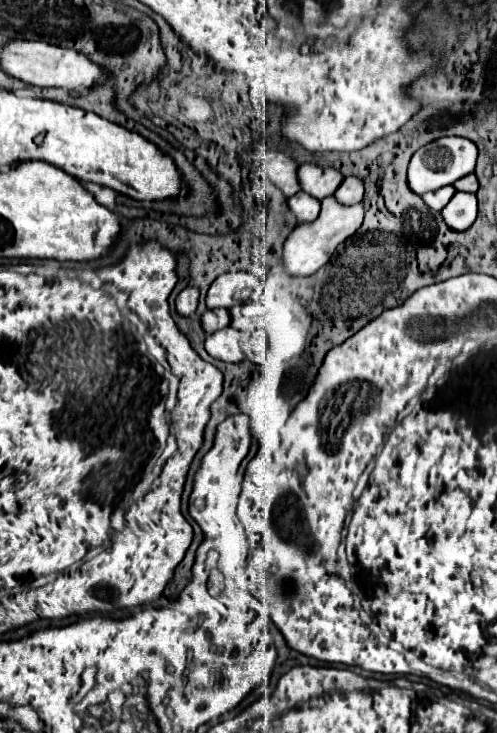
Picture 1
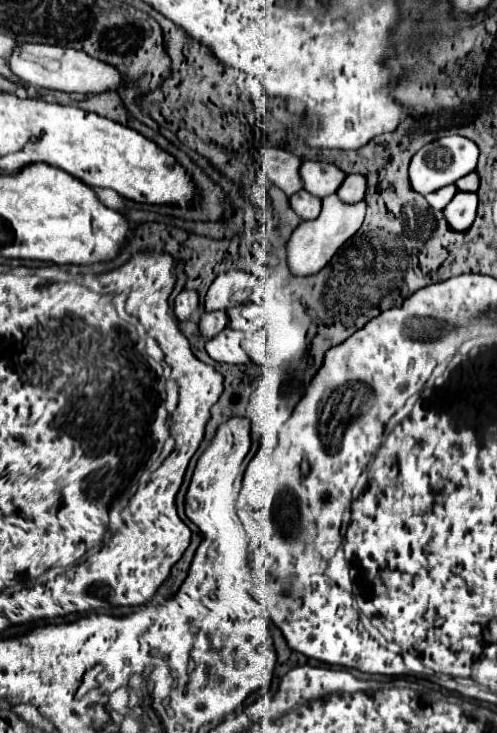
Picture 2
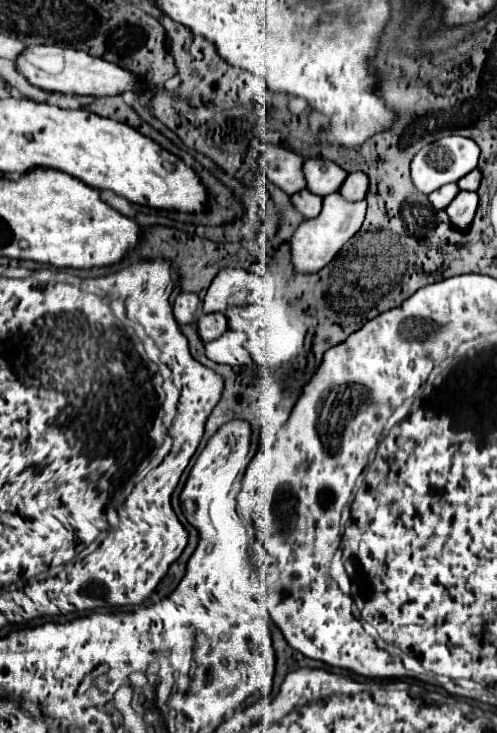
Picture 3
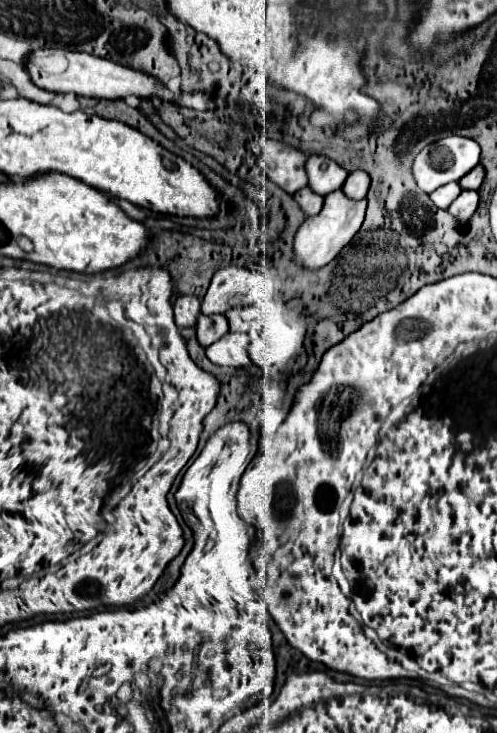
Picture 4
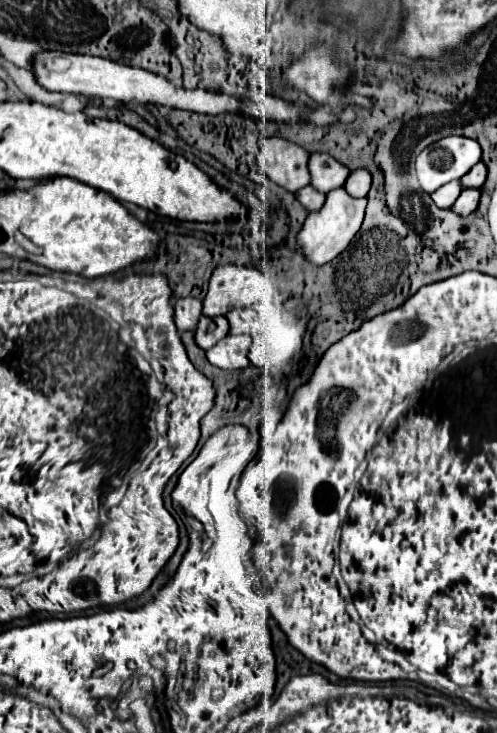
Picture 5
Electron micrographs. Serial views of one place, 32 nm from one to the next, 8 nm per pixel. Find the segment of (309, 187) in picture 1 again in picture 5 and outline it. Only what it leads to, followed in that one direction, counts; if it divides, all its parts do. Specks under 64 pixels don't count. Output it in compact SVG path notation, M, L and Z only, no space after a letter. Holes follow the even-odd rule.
M316 152L310 156L310 174L312 174L312 186L324 194L328 194L332 188L340 188L350 170L344 168L336 158L328 156L326 152Z

